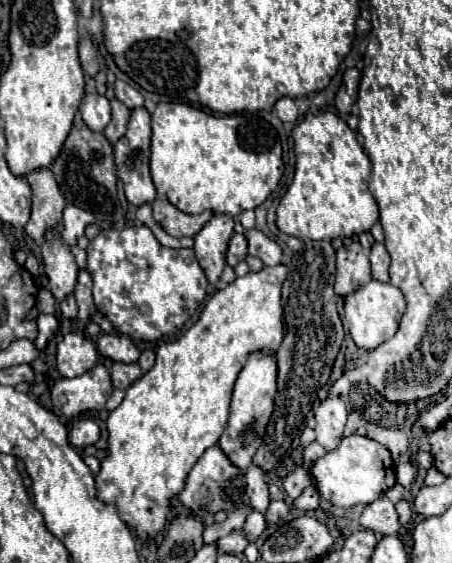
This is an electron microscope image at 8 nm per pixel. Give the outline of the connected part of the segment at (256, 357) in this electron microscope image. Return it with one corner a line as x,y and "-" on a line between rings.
255,351
249,355
245,367
241,369
235,389
233,389
233,401
231,401
231,413
229,413
229,423
227,429
223,431
219,439
219,447
225,451
225,455
243,471
251,465
251,459
255,451
259,449
265,427
271,419
273,413
273,401
277,393
277,365
275,365
275,355

